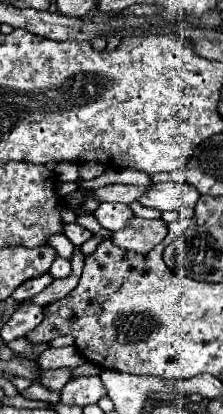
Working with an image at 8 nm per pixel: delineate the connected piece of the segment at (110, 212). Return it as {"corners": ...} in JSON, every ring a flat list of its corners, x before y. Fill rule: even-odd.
{"corners":[[100,203,100,207,94,211,98,223,106,227,108,231,120,231,126,229,132,221,132,209,128,205,120,203]]}

